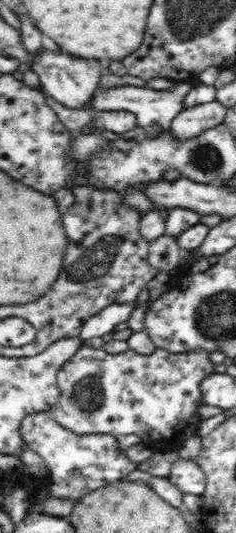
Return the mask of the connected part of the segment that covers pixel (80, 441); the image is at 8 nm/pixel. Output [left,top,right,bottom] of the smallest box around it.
[21,410,135,500]

